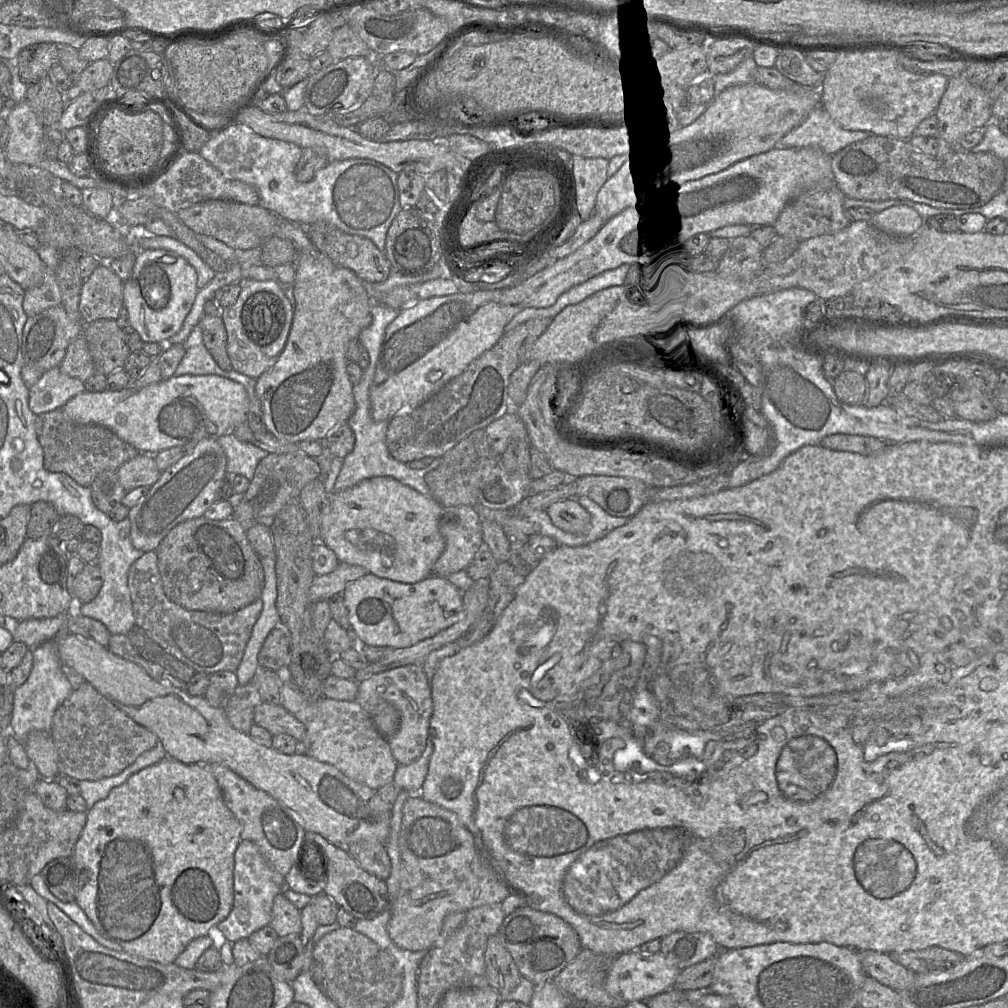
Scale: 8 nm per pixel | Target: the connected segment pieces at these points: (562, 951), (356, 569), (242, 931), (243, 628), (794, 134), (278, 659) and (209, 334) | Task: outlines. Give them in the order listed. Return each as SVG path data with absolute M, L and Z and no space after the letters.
M528 907L506 915L496 936L510 953L521 977L536 987L552 980L582 950L576 931L563 919Z
M340 563L334 571L325 575L315 575L308 592L311 604L328 600L335 594L342 594L346 585L367 574L362 566Z
M242 840L235 851L234 859L233 907L228 917L215 927L232 944L239 940L248 940L254 932L269 926L274 898L286 887L285 876L269 864L253 842Z
M156 551L144 552L132 563L128 573L128 587L136 626L145 630L165 651L196 672L212 674L237 671L253 626L261 614L261 599L227 614L187 610L173 602L165 593Z
M822 107L811 111L804 121L787 133L778 148L817 148L831 156L856 141L873 135L865 131L843 129Z
M279 624L267 636L259 654L261 668L277 672L290 663L290 634Z
M203 315L200 323L203 343L217 364L225 371L233 370L227 353L227 331L221 316Z

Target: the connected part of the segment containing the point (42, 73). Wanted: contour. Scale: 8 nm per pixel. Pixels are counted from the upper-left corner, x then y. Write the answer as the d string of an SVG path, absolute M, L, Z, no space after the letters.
M36 43L24 48L15 59L20 78L34 83L47 76L53 65L59 62L55 43Z

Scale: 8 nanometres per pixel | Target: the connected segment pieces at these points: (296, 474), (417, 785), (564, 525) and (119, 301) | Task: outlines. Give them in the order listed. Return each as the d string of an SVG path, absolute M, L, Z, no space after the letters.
M304 451L297 454L268 453L257 465L246 492L234 508L232 518L243 525L255 523L259 516L275 516L290 500L299 498L301 490L310 482L321 479L321 469L316 458Z
M427 738L427 745L422 755L413 763L399 766L394 775L394 785L409 793L420 792L428 772L429 761L433 752L433 744Z
M564 499L551 504L546 510L552 522L565 532L579 534L590 525L591 516L576 499Z
M100 264L82 285L79 309L84 324L86 325L99 319L116 320L123 307L122 280L107 265Z

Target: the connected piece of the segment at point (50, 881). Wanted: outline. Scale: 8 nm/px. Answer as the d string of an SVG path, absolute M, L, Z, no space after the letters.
M70 857L49 862L40 872L50 892L65 903L74 903L78 893L78 869Z

